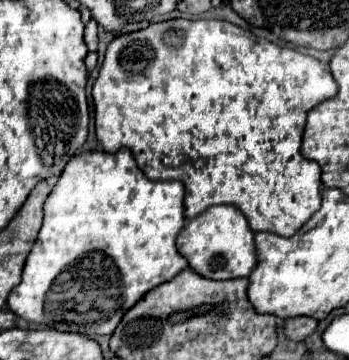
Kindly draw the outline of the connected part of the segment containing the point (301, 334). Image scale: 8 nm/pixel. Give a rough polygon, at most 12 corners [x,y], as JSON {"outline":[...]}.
{"outline":[[294,317],[284,331],[292,341],[304,341],[316,329],[314,317]]}

